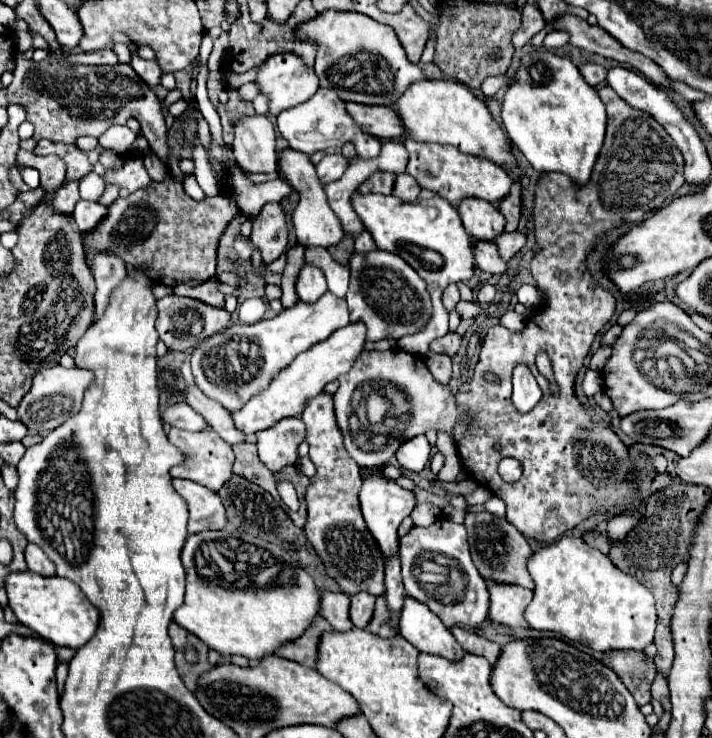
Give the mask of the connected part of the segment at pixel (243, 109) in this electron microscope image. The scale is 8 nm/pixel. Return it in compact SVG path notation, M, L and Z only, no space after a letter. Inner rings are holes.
M228 87L228 103L218 107L220 113L220 122L223 130L223 139L231 145L234 140L234 126L236 121L243 115L253 116L255 110L252 102L246 101L241 98L236 89Z

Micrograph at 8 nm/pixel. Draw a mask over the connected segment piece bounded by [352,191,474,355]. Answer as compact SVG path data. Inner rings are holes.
M352 193L352 207L360 221L364 223L366 231L372 235L374 243L378 249L390 251L394 255L400 255L426 283L428 283L428 293L432 297L432 315L424 329L404 335L398 341L398 347L416 353L416 355L426 355L428 345L444 337L448 333L448 311L442 305L442 291L450 283L458 281L468 281L474 275L474 259L472 259L472 245L474 239L468 237L468 233L462 227L462 221L458 217L458 211L452 209L448 201L442 197L432 197L426 201L402 201L392 195L382 195L382 193ZM426 251L432 251L440 255L442 263L432 263L426 257Z

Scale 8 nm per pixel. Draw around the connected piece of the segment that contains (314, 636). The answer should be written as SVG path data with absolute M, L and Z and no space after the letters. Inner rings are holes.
M316 615L312 619L312 625L304 631L304 635L300 635L296 641L288 641L286 645L280 645L276 649L276 655L302 663L306 667L314 667L316 661L316 645L320 639L320 633L324 631L332 631L332 627L328 625L328 621L320 615Z

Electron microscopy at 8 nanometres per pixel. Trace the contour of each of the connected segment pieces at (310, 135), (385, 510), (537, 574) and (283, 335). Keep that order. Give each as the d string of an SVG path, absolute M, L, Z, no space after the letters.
M318 89L318 93L314 93L314 97L310 97L306 103L300 103L284 113L278 115L276 121L282 137L288 141L288 145L296 151L302 151L306 155L312 155L320 151L320 149L334 150L341 149L346 141L352 141L356 145L356 153L360 159L376 159L380 155L380 139L362 133L345 108L345 102L340 101L336 97L336 93L332 93L330 89Z
M378 469L378 473L380 473L378 477L364 479L364 485L360 489L360 505L362 505L362 515L368 525L370 535L374 537L378 549L382 551L384 561L390 561L392 557L396 557L396 551L398 551L398 533L396 533L398 525L402 523L404 517L408 517L412 513L416 499L414 499L412 491L404 491L392 479L386 479L380 469Z
M574 535L536 549L526 561L534 579L534 599L524 611L530 627L554 631L568 641L578 641L596 651L644 651L654 639L656 609L652 593L632 575L622 573L612 561Z
M326 291L316 303L298 303L274 319L262 319L252 325L232 325L202 341L192 353L192 375L196 385L210 399L228 411L240 411L254 395L268 389L280 369L286 369L300 353L330 337L332 331L348 325L348 303Z

